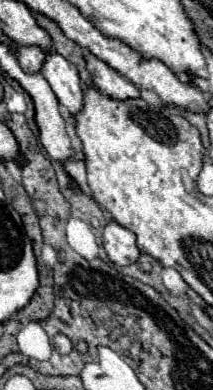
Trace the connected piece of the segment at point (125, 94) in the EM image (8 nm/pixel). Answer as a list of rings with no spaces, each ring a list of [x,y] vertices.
[[[85,51],[83,59],[87,63],[87,71],[93,77],[93,85],[99,87],[103,93],[107,93],[113,99],[129,99],[129,97],[139,97],[139,89],[121,77],[115,69],[111,69],[105,61],[99,61],[93,53]]]

